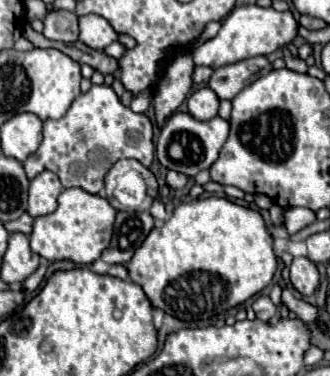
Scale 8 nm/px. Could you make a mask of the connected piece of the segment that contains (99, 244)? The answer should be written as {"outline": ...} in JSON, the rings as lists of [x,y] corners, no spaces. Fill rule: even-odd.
{"outline":[[[67,188],[59,194],[59,206],[55,212],[47,216],[39,216],[33,222],[31,232],[31,250],[53,262],[53,260],[71,260],[75,264],[91,264],[101,256],[101,252],[109,246],[113,236],[115,208],[101,196],[89,194],[81,188]]]}

